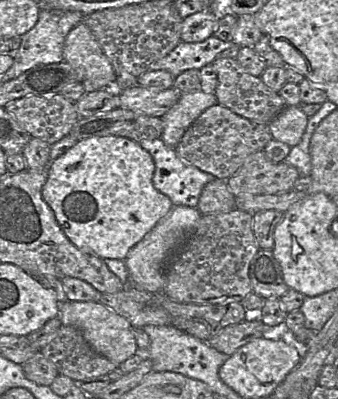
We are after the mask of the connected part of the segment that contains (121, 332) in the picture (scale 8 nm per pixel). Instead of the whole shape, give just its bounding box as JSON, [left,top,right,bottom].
[58,300,137,365]

